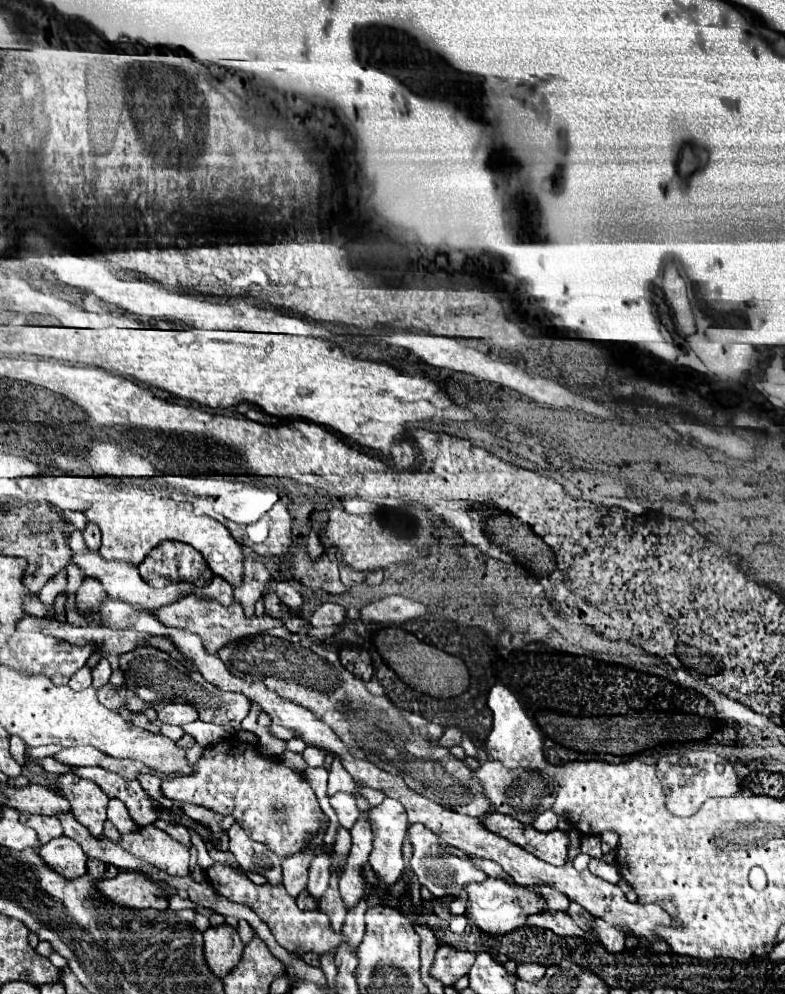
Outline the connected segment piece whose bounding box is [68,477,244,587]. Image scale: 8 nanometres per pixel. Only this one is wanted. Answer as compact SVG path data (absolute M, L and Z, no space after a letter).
M68 477L78 485L78 497L88 499L92 505L84 513L88 521L96 523L102 531L100 555L106 561L128 561L140 565L142 559L162 541L182 541L202 553L214 575L226 579L232 587L240 587L244 577L242 545L234 541L230 531L212 517L198 517L192 513L192 503L176 503L140 491L138 487L124 485L118 477Z

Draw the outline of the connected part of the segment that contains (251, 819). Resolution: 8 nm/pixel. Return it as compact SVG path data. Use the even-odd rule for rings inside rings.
M236 737L206 747L196 763L196 771L176 779L164 779L162 791L172 801L188 801L224 817L232 815L252 841L266 845L280 857L302 851L320 831L322 821L328 819L302 775L286 767L280 759L272 757L270 761L264 757L258 745L254 747Z

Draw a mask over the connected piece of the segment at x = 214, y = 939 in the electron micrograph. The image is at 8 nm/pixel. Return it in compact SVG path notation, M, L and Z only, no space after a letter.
M228 923L220 927L208 927L204 931L206 961L210 963L210 971L214 971L214 975L228 975L230 969L234 969L238 959L242 957L242 949L244 945L236 929Z

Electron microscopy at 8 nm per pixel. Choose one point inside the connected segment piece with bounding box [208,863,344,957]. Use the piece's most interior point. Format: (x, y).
(299, 931)

